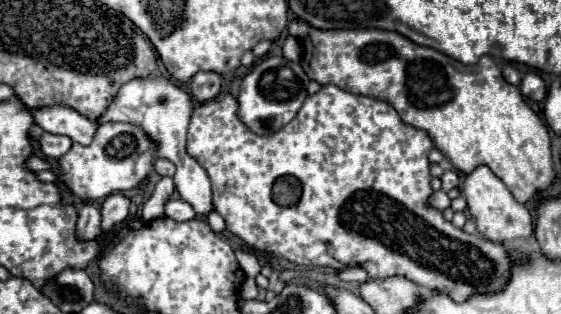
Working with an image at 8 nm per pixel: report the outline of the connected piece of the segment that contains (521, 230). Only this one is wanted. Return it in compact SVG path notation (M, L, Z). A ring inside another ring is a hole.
M477 166L473 172L465 174L463 178L463 196L469 204L469 214L477 222L477 230L493 240L515 240L515 238L529 238L533 232L533 220L525 204L517 202L513 194L507 190L501 178L497 178L487 166Z

